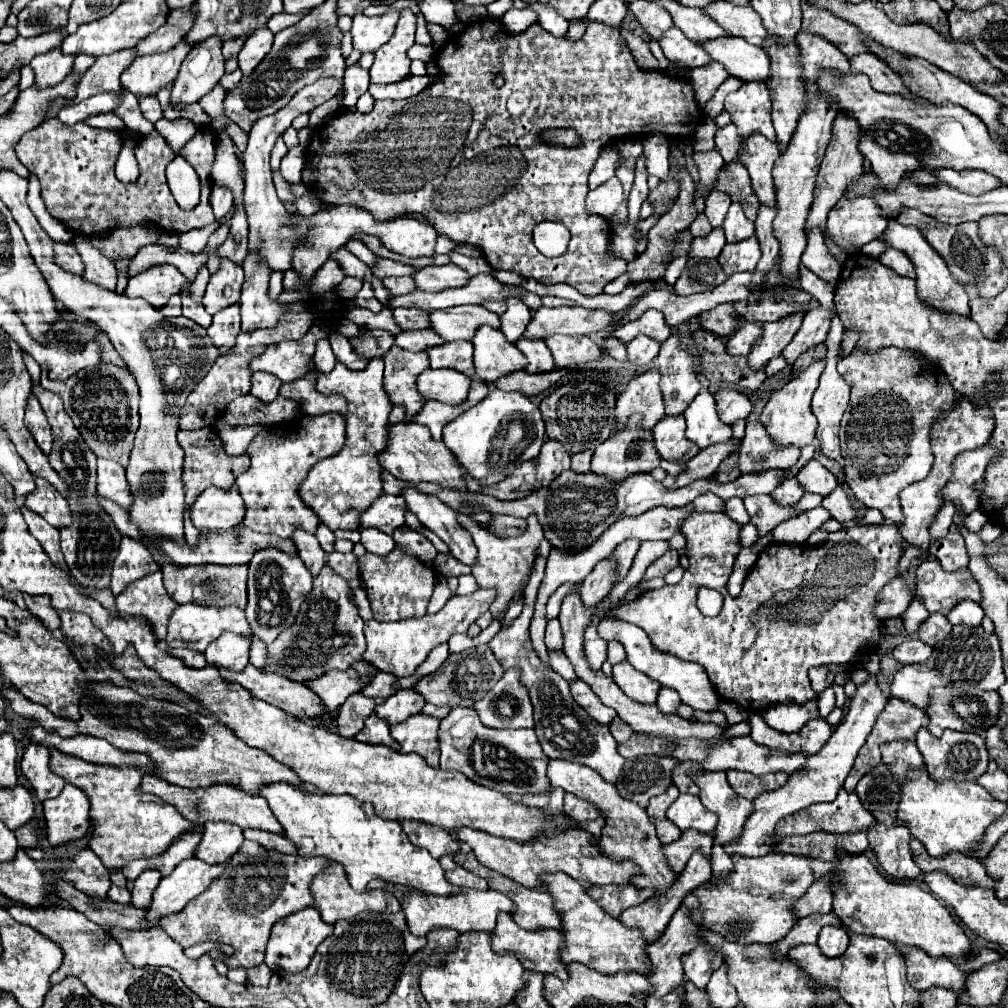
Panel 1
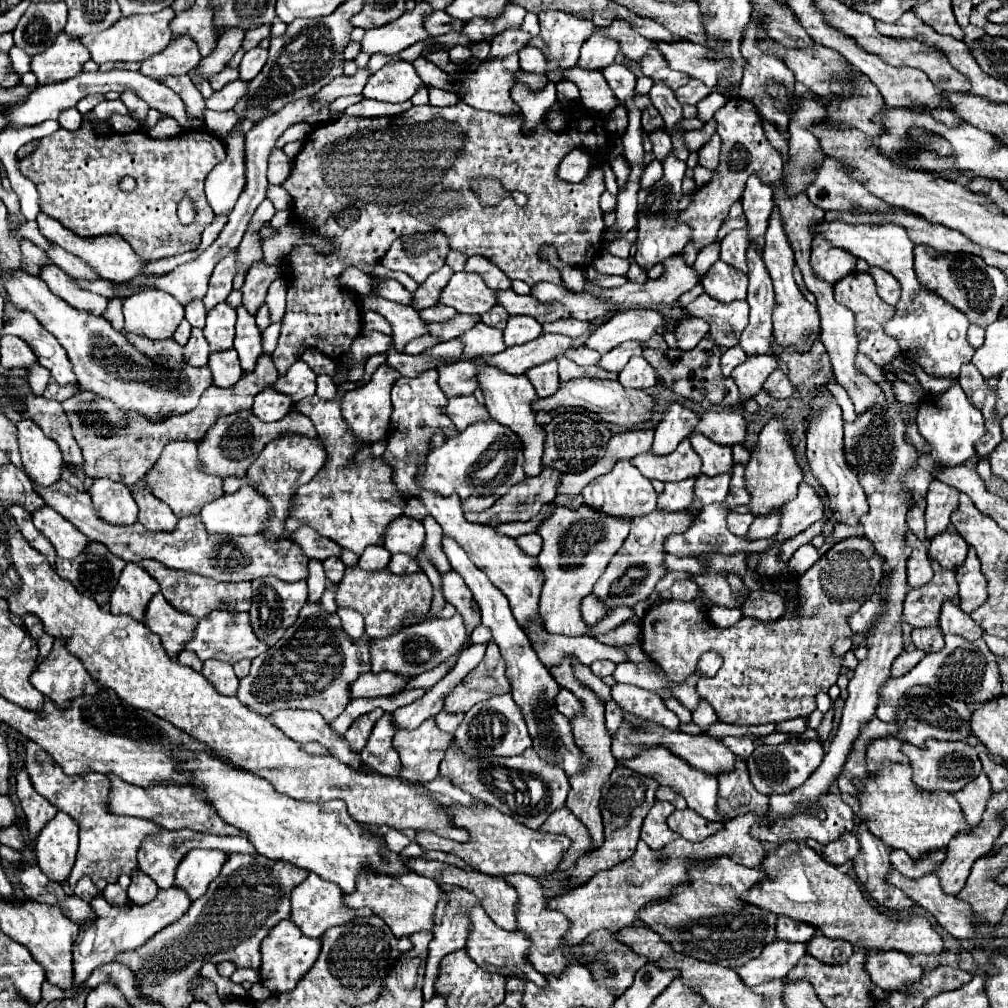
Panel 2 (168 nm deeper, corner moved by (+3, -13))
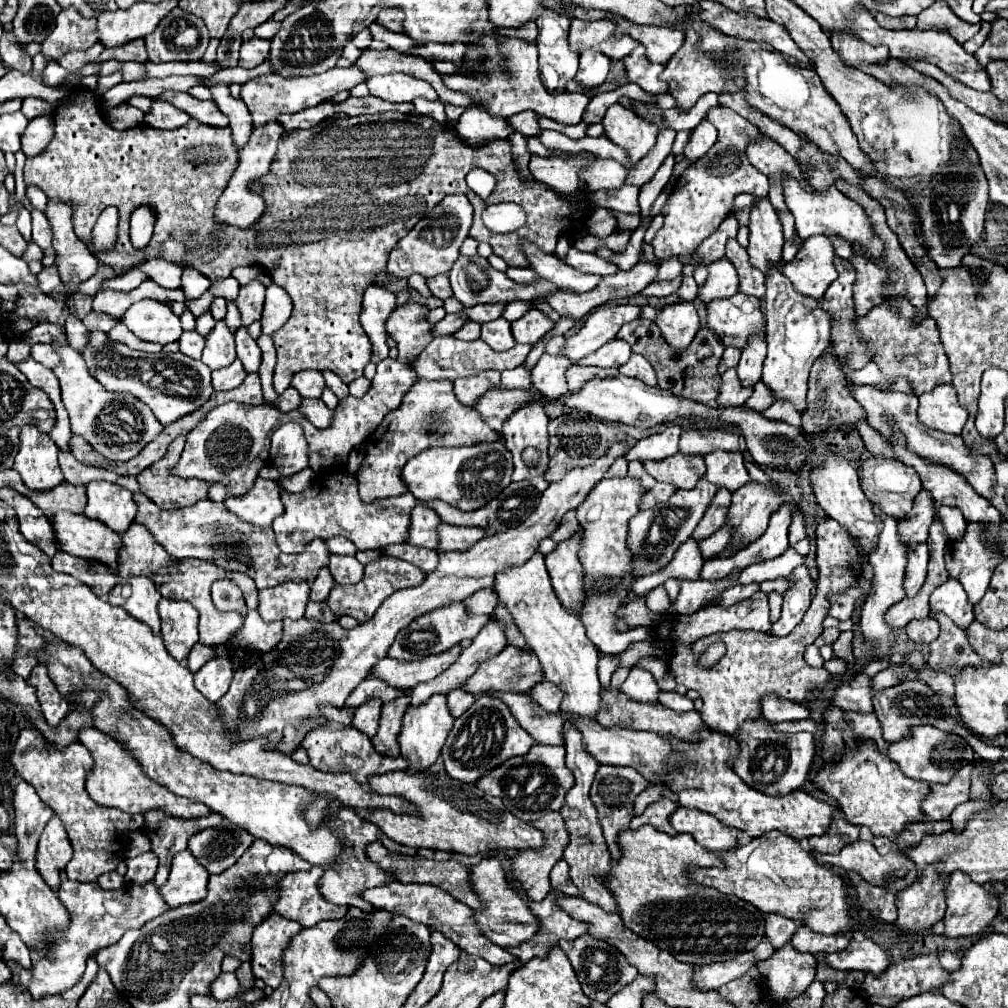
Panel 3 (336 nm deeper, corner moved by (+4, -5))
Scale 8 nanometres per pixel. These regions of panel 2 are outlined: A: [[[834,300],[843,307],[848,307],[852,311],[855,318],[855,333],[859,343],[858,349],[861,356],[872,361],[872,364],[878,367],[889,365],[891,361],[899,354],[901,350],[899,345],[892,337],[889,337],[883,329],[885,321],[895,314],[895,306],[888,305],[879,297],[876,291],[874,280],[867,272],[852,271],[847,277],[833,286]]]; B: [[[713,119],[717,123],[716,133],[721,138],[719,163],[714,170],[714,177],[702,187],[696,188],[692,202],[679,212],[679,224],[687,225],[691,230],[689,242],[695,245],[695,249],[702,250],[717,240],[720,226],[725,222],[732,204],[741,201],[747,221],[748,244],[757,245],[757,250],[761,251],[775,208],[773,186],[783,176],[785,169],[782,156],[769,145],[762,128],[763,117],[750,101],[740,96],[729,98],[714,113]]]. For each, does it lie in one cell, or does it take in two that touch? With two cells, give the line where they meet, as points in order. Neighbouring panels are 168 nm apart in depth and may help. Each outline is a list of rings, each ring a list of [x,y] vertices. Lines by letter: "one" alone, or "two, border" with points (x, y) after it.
A: one
B: two, border (772, 186), (764, 183), (755, 174), (752, 174), (746, 180), (741, 200)

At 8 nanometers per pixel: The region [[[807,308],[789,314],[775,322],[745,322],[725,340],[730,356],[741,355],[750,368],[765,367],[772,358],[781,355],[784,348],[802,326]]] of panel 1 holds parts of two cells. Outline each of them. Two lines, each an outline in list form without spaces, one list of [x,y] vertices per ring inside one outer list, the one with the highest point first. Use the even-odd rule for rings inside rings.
[[[802,308],[775,322],[764,322],[762,339],[748,354],[747,365],[753,369],[765,367],[772,358],[781,355],[802,326],[806,311],[807,308]]]
[[[750,321],[745,322],[743,326],[737,328],[729,339],[725,340],[728,354],[730,356],[741,355],[741,357],[747,359],[755,344],[762,339],[762,335],[762,324]]]

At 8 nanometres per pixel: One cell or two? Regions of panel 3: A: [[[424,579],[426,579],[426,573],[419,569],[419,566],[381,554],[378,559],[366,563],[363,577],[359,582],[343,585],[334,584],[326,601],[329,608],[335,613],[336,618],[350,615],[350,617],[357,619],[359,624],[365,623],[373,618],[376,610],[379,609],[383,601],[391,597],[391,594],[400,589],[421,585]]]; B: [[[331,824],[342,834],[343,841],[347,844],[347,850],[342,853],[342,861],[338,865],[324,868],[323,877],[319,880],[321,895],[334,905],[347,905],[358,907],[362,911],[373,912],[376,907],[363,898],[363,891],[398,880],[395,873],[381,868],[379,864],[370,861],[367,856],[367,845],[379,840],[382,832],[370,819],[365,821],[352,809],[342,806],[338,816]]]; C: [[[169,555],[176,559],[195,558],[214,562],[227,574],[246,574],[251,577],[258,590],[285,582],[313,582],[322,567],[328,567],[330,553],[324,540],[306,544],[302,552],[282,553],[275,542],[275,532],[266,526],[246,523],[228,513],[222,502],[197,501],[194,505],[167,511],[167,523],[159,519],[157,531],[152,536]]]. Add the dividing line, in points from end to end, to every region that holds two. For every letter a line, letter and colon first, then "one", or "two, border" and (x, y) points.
A: one
B: one
C: one

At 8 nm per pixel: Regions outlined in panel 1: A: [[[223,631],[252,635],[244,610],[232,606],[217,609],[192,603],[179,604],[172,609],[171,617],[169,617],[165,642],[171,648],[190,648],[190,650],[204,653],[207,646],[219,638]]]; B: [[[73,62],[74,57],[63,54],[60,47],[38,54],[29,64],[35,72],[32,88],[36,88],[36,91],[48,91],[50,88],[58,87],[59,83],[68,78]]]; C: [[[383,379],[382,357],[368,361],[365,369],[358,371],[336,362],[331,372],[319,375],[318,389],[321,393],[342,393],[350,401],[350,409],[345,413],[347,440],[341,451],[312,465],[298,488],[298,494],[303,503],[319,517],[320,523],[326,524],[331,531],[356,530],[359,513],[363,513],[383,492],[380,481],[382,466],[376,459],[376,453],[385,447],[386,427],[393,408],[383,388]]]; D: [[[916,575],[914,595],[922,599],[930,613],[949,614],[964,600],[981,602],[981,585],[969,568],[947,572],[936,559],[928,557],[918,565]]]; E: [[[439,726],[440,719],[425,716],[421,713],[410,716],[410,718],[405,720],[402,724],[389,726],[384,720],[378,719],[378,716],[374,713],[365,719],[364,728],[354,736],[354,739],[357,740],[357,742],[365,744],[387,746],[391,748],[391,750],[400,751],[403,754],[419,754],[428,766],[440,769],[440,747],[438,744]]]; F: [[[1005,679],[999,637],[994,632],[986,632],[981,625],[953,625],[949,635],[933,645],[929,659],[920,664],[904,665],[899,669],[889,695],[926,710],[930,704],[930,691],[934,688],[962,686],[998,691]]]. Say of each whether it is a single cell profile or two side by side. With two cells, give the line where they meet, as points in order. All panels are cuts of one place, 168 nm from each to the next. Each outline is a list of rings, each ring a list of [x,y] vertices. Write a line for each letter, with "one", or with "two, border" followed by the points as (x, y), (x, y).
A: one
B: one
C: one
D: one
E: two, border (390, 726), (389, 735), (398, 744), (400, 750)
F: one

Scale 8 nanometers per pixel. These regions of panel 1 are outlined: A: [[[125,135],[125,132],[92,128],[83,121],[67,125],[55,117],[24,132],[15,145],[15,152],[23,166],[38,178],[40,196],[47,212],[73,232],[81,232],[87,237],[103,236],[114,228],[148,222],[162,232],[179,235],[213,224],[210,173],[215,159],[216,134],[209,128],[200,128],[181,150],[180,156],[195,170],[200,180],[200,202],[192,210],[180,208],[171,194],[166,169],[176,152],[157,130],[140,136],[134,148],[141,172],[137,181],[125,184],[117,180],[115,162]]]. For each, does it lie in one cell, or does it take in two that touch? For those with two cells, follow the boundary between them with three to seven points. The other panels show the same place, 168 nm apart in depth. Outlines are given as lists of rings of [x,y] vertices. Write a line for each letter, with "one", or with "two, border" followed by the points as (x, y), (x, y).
A: one

